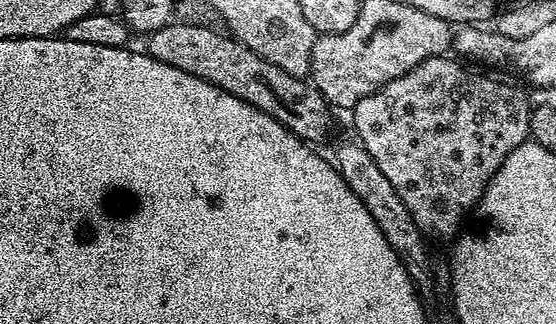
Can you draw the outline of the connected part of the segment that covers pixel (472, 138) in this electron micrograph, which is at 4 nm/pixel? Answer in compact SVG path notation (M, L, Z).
M448 55L431 57L418 63L418 67L406 71L406 75L398 75L398 79L386 83L378 91L366 95L366 99L362 99L350 110L350 117L352 117L353 127L356 128L355 136L360 144L366 147L366 151L372 156L374 163L378 163L378 171L382 171L382 175L386 175L386 179L390 179L390 187L394 187L394 191L398 191L398 199L402 199L402 203L406 203L406 211L410 211L414 223L425 234L433 233L436 237L452 239L461 232L460 220L464 216L467 218L470 211L475 210L480 196L486 191L486 187L492 176L498 171L498 167L502 167L506 155L510 155L510 151L517 149L523 141L529 140L528 124L532 109L530 104L528 105L527 95L518 86L507 85L504 81L495 81L492 77L483 77L480 73L471 73L470 70L463 69L459 65L459 63L461 64L459 60L451 61L450 58L451 56Z

